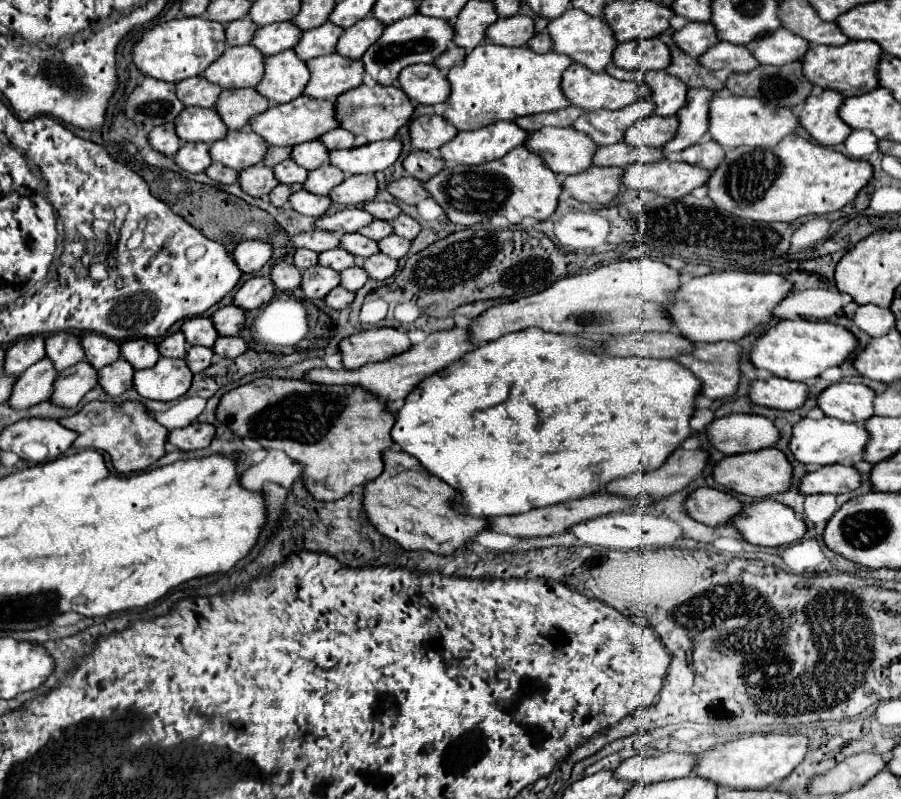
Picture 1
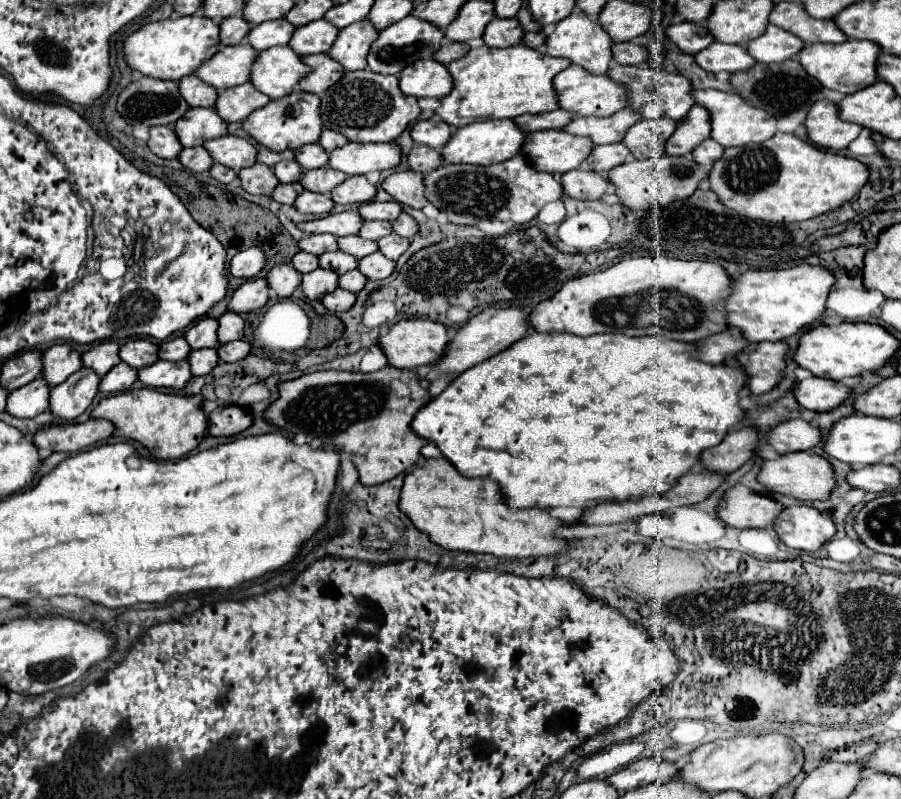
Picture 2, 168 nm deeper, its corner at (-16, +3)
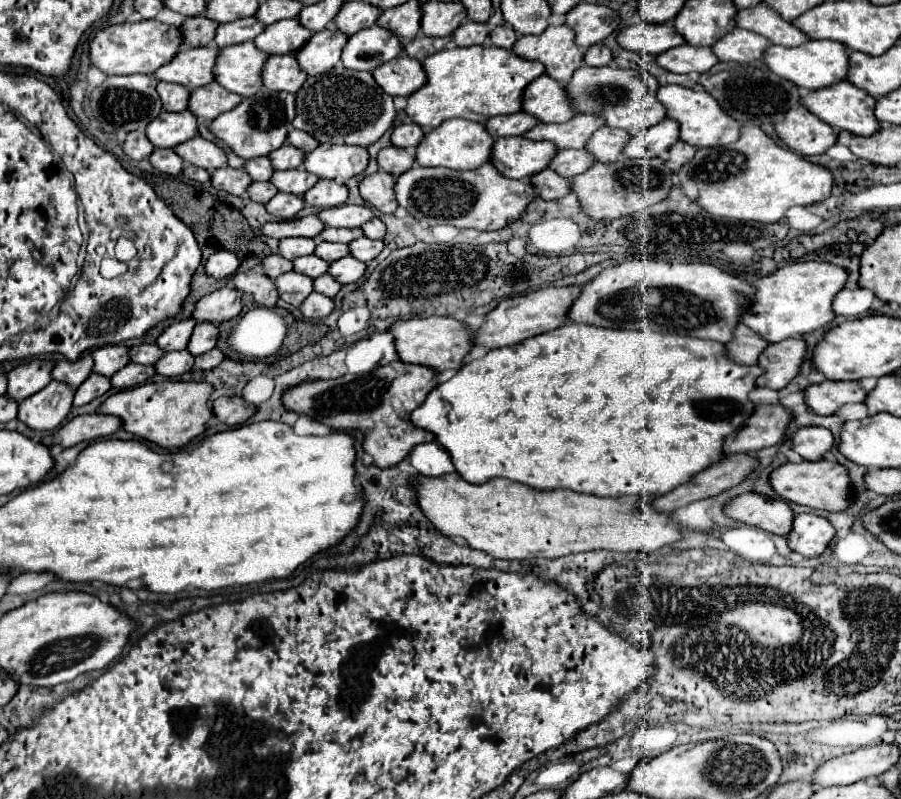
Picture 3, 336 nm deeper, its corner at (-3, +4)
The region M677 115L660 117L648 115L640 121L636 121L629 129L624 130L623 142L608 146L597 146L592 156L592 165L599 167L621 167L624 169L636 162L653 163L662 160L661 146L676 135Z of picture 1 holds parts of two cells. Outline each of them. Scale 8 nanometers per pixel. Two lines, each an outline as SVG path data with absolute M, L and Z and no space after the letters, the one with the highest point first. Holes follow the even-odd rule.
M648 115L624 130L623 142L631 148L659 149L676 135L677 115L660 117Z
M619 142L614 145L597 146L592 156L592 165L624 169L636 162L653 163L662 158L661 148L631 148L630 145Z

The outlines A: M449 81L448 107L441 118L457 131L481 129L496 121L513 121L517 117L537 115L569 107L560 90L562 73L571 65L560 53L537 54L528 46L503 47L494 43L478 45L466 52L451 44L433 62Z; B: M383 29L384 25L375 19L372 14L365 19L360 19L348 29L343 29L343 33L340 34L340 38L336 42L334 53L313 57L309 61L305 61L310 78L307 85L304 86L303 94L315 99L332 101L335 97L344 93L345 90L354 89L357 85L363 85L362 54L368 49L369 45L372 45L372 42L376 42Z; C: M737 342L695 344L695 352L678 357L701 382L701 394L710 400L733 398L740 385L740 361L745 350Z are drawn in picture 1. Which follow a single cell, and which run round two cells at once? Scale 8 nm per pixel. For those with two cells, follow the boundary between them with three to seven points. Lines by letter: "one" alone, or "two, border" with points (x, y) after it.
A: two, border (467, 52), (460, 64), (453, 65), (445, 73)
B: two, border (334, 52), (348, 59), (360, 60)
C: one

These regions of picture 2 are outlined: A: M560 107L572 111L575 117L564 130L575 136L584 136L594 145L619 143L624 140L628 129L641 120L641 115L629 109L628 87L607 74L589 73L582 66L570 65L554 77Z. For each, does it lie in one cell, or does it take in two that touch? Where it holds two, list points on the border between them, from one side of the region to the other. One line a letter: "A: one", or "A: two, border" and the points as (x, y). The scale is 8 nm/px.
A: two, border (628, 108), (624, 107), (606, 116), (575, 115)

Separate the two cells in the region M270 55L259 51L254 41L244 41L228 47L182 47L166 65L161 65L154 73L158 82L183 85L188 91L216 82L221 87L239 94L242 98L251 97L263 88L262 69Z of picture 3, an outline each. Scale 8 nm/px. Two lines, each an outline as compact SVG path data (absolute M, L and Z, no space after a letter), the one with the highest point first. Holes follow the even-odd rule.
M244 41L236 45L218 48L214 64L214 82L221 87L239 94L242 98L251 97L263 88L262 69L270 55L259 51L254 41Z
M216 46L182 47L166 65L154 73L158 82L183 85L193 91L214 82L214 64L217 58Z

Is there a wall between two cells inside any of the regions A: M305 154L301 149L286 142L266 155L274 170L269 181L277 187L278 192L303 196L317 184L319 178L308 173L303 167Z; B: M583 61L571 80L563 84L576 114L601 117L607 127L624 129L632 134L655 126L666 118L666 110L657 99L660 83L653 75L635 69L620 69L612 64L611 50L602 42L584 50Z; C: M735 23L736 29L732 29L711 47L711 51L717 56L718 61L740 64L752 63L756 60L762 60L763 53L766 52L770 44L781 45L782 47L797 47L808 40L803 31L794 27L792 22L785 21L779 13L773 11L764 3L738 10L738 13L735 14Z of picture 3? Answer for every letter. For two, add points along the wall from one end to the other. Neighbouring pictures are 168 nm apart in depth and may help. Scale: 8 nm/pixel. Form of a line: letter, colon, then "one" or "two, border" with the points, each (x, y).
A: two, border (302, 167), (288, 169), (274, 171)
B: two, border (584, 64), (586, 63), (590, 66), (611, 64)
C: two, border (736, 28), (752, 30), (764, 36), (770, 43)

